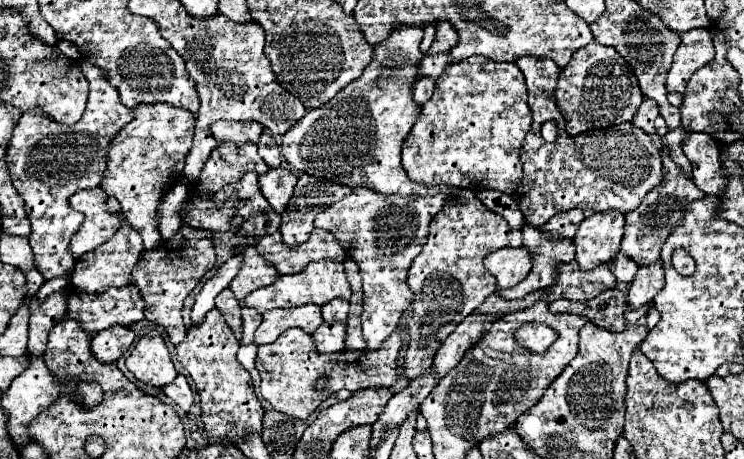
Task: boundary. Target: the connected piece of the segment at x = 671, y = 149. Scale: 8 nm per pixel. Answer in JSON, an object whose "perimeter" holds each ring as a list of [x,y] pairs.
{"perimeter":[[[685,128],[671,130],[669,134],[665,134],[665,136],[661,138],[661,146],[667,148],[671,160],[673,160],[677,166],[681,166],[681,168],[685,170],[685,174],[691,174],[691,162],[685,158],[685,154],[683,154],[683,150],[681,150],[681,140],[685,138],[685,134],[687,134]]]}

